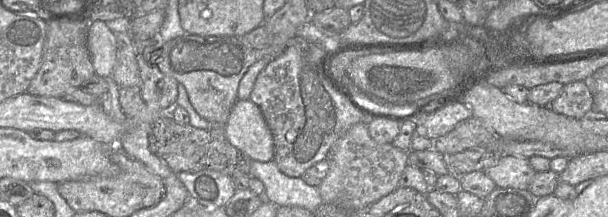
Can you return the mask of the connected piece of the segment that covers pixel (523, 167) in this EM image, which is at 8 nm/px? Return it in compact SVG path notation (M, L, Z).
M503 155L485 172L500 188L528 189L536 174L529 158Z

